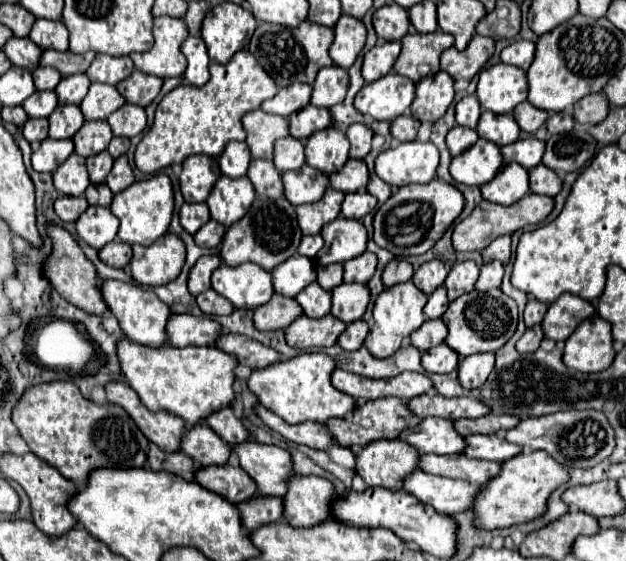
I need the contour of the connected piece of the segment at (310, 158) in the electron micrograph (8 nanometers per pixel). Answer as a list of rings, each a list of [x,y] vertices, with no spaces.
[[[336,125],[320,133],[314,133],[304,143],[306,163],[328,175],[342,169],[342,165],[348,161],[348,149],[350,149],[350,141],[346,133],[340,131]]]

